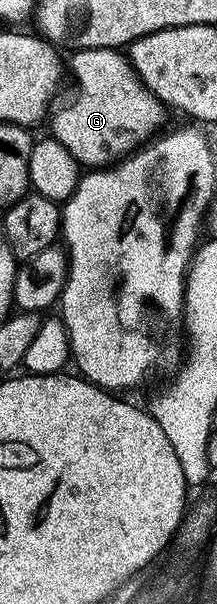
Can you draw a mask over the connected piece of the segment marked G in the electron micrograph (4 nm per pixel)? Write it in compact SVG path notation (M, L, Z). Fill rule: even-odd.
M85 47L73 50L71 55L76 96L66 100L61 107L51 108L50 135L70 149L81 168L103 169L132 154L148 142L153 132L163 128L166 107L136 76L135 69L119 50Z

